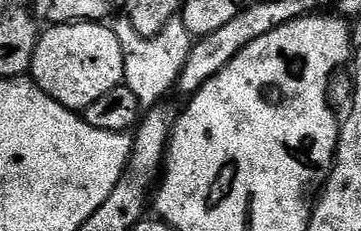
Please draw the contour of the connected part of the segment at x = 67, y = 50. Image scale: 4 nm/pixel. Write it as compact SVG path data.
M97 21L49 26L39 36L29 71L34 84L64 108L75 111L85 111L96 99L123 84L123 75L124 51L120 51L120 39L116 39L109 24Z

